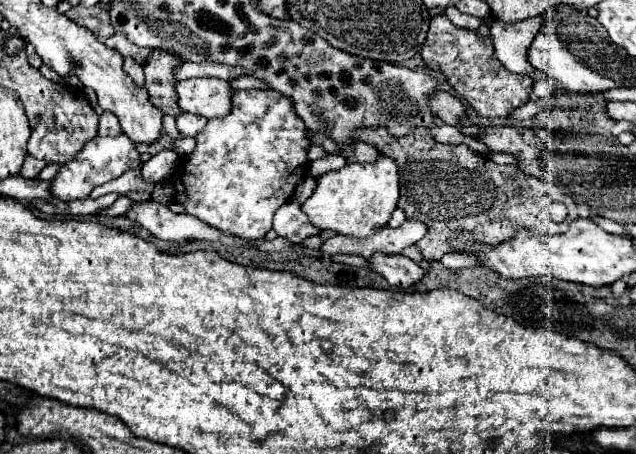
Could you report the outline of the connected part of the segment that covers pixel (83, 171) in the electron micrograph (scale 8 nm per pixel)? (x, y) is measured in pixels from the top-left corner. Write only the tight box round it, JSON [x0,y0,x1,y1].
[51,134,141,200]

